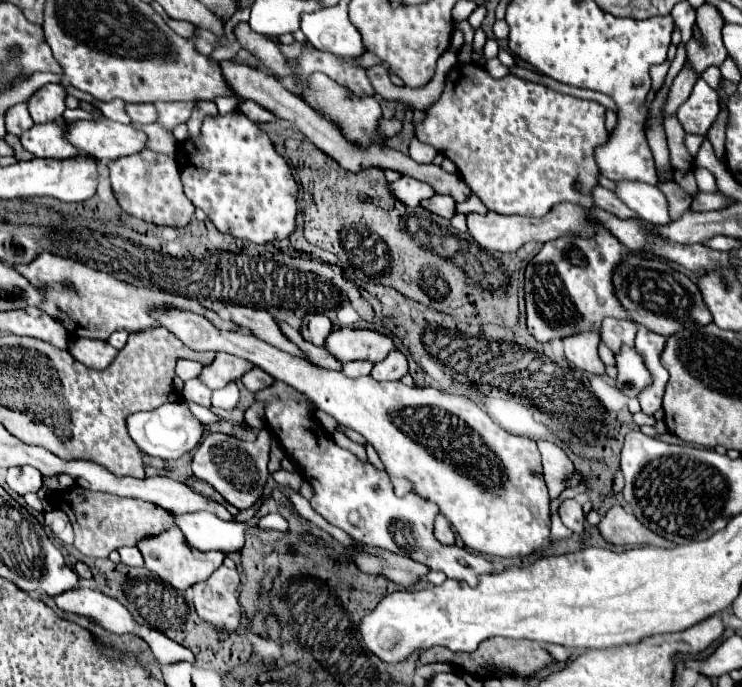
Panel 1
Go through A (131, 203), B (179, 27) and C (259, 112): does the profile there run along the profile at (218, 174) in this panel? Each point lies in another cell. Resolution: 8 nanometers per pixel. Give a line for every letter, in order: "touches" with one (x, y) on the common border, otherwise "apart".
A: touches (182, 184)
B: apart
C: touches (248, 117)

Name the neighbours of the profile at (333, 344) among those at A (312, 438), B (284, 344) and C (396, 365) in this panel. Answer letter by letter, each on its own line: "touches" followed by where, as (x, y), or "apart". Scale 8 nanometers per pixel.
A: apart
B: apart
C: touches (386, 357)

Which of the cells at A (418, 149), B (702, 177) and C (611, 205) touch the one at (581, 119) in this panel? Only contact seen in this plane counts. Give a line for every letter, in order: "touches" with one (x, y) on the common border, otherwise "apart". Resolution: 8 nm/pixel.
A: touches (426, 142)
B: apart
C: touches (591, 195)

